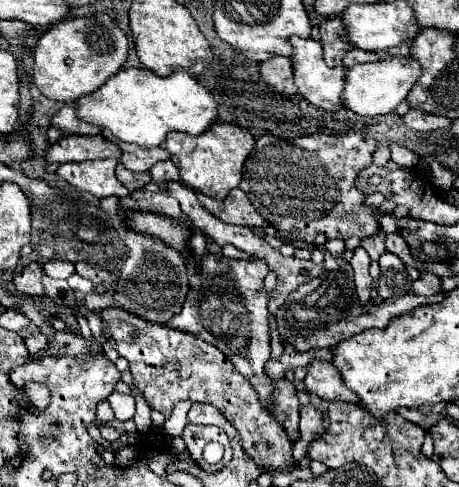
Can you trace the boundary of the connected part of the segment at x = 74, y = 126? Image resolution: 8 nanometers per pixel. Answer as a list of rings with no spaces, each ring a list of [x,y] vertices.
[[[64,106],[50,122],[52,126],[56,126],[62,136],[72,136],[72,134],[80,134],[80,136],[96,136],[100,134],[100,128],[92,126],[92,124],[86,124],[82,120],[76,118],[74,114],[74,106]]]

